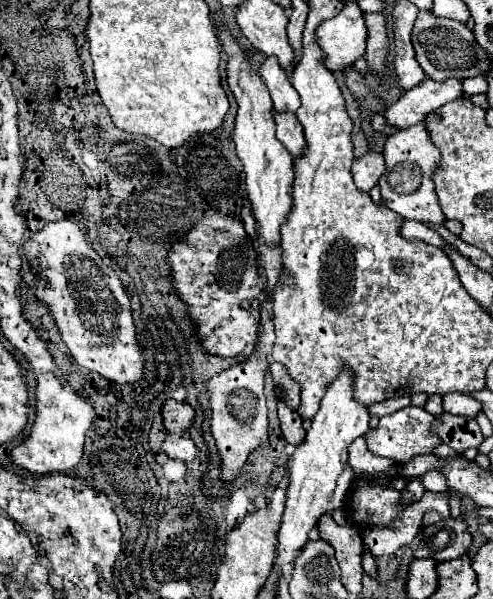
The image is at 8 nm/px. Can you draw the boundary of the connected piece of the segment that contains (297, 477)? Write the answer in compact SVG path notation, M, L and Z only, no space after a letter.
M343 369L339 379L327 389L319 411L313 417L313 425L307 431L307 437L301 445L295 447L295 453L287 463L287 497L285 511L279 527L279 555L275 563L275 573L281 573L281 565L293 563L299 557L299 551L309 541L309 531L325 511L335 511L345 505L345 495L353 483L353 469L347 463L349 445L369 431L369 413L367 407L359 407L353 395L353 375Z

